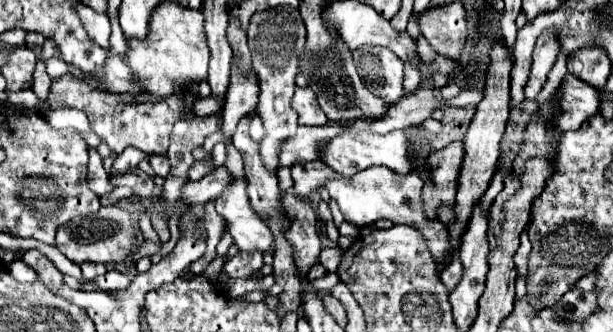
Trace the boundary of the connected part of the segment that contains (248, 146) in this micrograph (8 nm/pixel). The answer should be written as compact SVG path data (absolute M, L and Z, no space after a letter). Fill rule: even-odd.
M257 111L243 115L241 123L237 125L237 131L233 135L233 145L243 155L243 163L245 163L249 201L261 219L265 219L263 215L269 215L269 219L285 219L281 201L279 201L277 177L273 171L265 171L265 167L261 163L261 155L257 155L259 143L249 137L249 125L255 115L257 115Z

